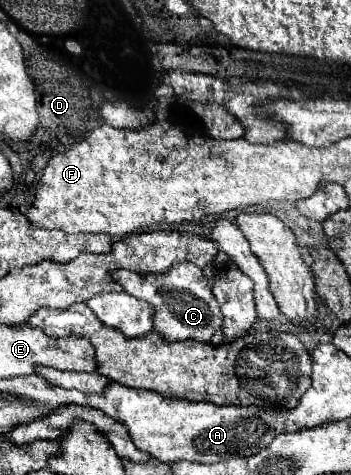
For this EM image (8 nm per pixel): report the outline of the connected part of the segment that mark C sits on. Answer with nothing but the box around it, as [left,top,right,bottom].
[111,263,223,343]

